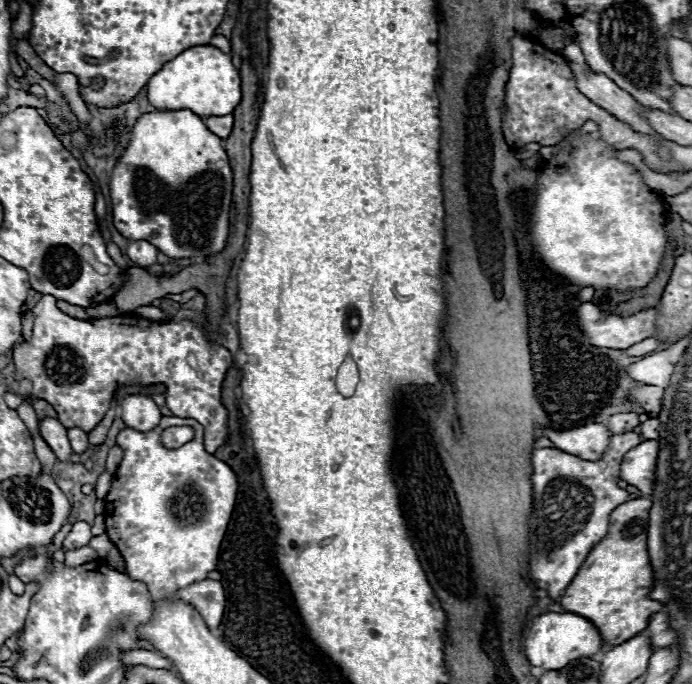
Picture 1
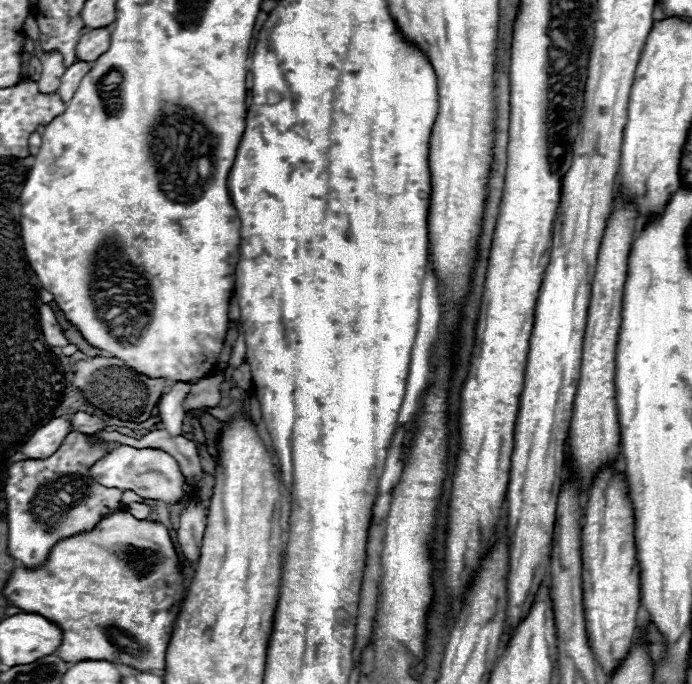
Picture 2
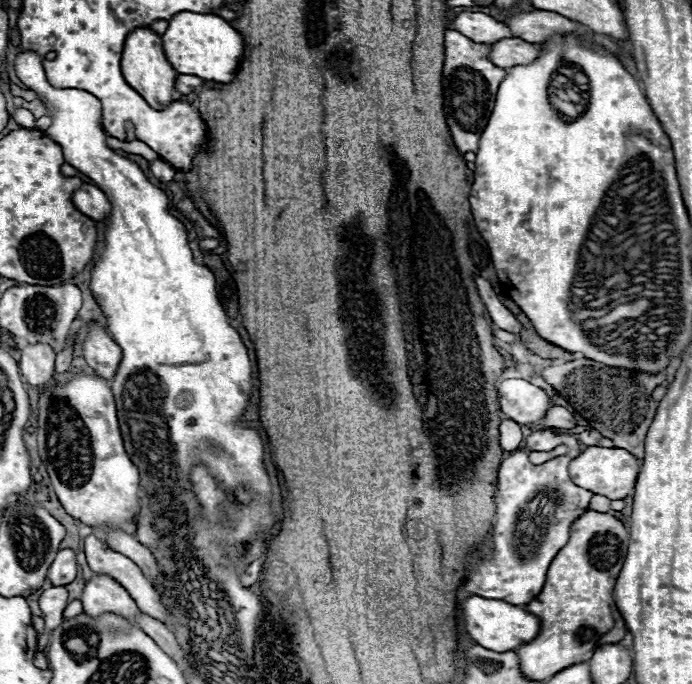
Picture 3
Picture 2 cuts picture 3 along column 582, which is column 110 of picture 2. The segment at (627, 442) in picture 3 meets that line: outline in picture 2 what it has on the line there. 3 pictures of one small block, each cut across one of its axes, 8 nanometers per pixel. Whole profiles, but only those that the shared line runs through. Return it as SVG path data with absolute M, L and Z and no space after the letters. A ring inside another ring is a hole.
M88 358L78 360L74 370L74 386L82 392L86 402L110 418L130 420L130 422L146 422L152 418L152 410L164 394L166 380L152 380L144 374L138 374L134 368L124 364L118 358Z

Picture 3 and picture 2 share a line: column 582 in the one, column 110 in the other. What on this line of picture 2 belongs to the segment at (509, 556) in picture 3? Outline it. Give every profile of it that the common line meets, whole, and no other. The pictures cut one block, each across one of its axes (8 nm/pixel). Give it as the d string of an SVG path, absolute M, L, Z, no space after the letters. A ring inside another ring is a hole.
M70 432L46 460L22 460L8 468L4 484L8 504L8 552L28 568L46 562L52 546L78 532L92 530L102 516L120 510L122 492L92 482L88 468L108 454L104 442L90 444L88 434Z

